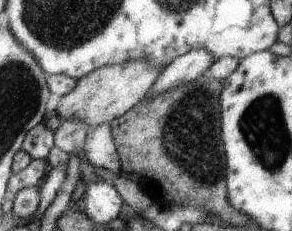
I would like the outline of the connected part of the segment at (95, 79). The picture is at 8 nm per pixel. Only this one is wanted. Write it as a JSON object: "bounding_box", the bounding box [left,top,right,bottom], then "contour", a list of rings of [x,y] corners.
{"bounding_box":[55,60,164,128],"contour":[[[149,60],[99,67],[80,78],[76,87],[60,98],[55,111],[61,120],[77,119],[94,128],[111,122],[126,114],[146,97],[147,91],[154,85],[162,69],[164,68],[152,64]]]}

